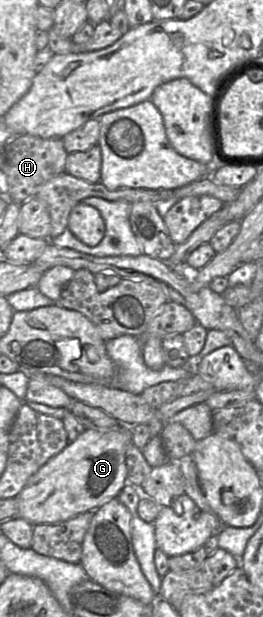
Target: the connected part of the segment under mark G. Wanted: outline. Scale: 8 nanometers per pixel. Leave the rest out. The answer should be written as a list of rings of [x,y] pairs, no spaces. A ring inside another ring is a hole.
[[[125,425],[111,430],[86,429],[29,478],[16,496],[19,517],[33,525],[59,523],[80,513],[95,511],[102,504],[118,498],[127,481],[125,462],[130,442],[130,428]]]

